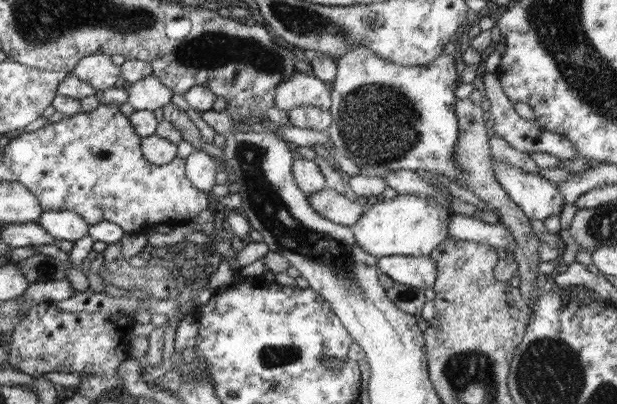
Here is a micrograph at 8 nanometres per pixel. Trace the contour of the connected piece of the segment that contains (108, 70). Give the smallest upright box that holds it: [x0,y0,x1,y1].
[73,54,121,91]

